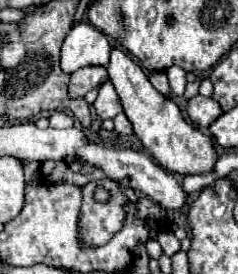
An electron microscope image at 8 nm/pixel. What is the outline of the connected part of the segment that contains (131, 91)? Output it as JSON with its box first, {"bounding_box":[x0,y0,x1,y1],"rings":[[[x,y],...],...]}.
{"bounding_box":[107,50,217,174],"rings":[[[121,50],[111,52],[111,62],[107,66],[109,80],[117,90],[117,96],[123,104],[123,112],[133,124],[135,136],[141,140],[141,144],[151,152],[151,156],[171,172],[179,174],[201,174],[213,170],[217,162],[217,152],[213,148],[213,142],[209,136],[205,136],[201,130],[197,130],[193,124],[189,124],[179,106],[167,98],[161,96],[151,82],[147,80],[145,72],[137,62],[133,62],[129,56],[125,56]]]}

